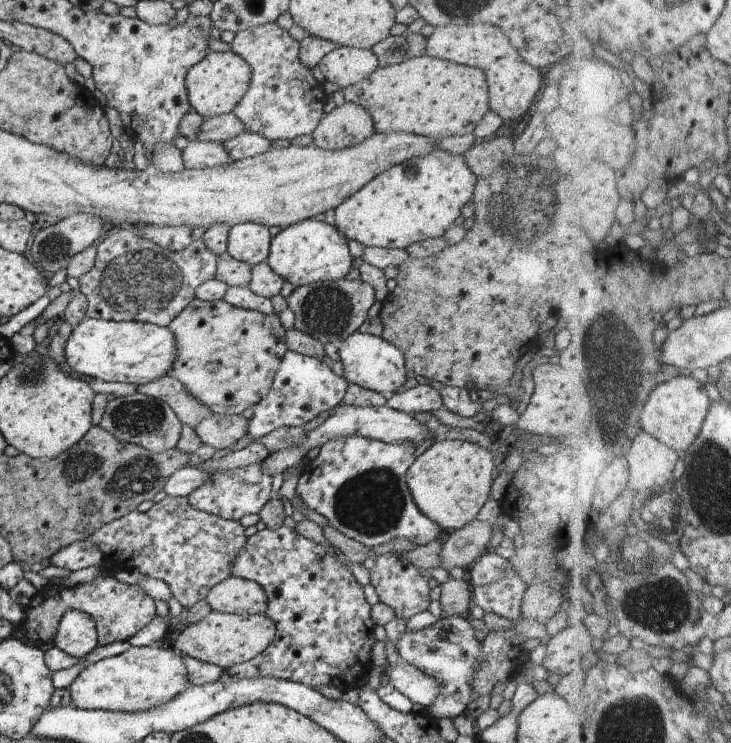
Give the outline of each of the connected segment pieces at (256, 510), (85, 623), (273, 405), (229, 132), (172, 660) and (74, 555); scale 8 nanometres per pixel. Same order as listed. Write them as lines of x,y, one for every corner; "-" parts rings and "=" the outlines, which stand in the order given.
258,464
218,470
187,496
193,508
232,521
240,521
245,515
259,515
273,498
272,478
=
68,610
58,626
55,646
74,658
86,657
97,645
92,618
78,610
=
290,350
285,353
274,376
274,383
266,397
248,412
247,432
252,438
262,438
282,426
304,426
322,412
333,411
349,388
346,378
336,376
320,359
=
226,113
206,119
198,132
197,138
200,141
224,144
247,131
244,124
233,113
=
131,646
123,654
107,657
86,666
72,685
70,697
74,707
102,711
144,711
169,702
190,684
180,654
174,648
=
86,540
58,550
51,559
51,565
71,573
101,564
105,564
103,555

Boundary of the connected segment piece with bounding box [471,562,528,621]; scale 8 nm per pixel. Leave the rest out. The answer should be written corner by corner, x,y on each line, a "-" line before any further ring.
507,562
504,576
492,584
472,587
472,603
508,620
521,617
521,602
527,590
527,584
518,576

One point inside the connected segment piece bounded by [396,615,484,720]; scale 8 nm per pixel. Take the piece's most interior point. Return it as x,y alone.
448,651

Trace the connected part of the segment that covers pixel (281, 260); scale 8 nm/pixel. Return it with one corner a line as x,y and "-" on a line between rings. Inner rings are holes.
305,219
277,231
271,238
267,262
276,274
294,287
323,281
338,282
354,265
349,242
335,226

